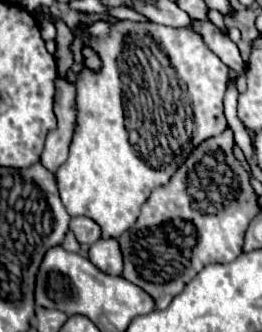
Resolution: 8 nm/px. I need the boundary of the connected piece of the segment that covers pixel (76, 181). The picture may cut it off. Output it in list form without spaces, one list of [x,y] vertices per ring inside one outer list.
[[[99,21],[99,23],[89,27],[89,33],[91,33],[89,45],[93,45],[93,49],[97,49],[97,53],[103,61],[103,69],[101,69],[101,73],[89,73],[89,69],[83,69],[81,77],[77,79],[77,111],[79,111],[77,133],[73,137],[69,159],[57,169],[57,183],[59,183],[59,191],[61,191],[61,201],[67,209],[67,213],[71,217],[81,215],[81,217],[93,219],[101,227],[101,237],[109,239],[109,237],[121,237],[137,221],[139,209],[147,201],[151,189],[165,185],[171,179],[171,175],[177,171],[181,161],[185,161],[185,157],[189,157],[193,147],[197,147],[201,141],[205,141],[205,137],[213,137],[213,135],[221,133],[221,129],[225,129],[227,121],[225,121],[225,115],[223,115],[223,95],[225,95],[225,89],[227,89],[229,67],[191,29],[173,29],[173,27],[165,27],[165,25],[157,25],[157,23]]]

